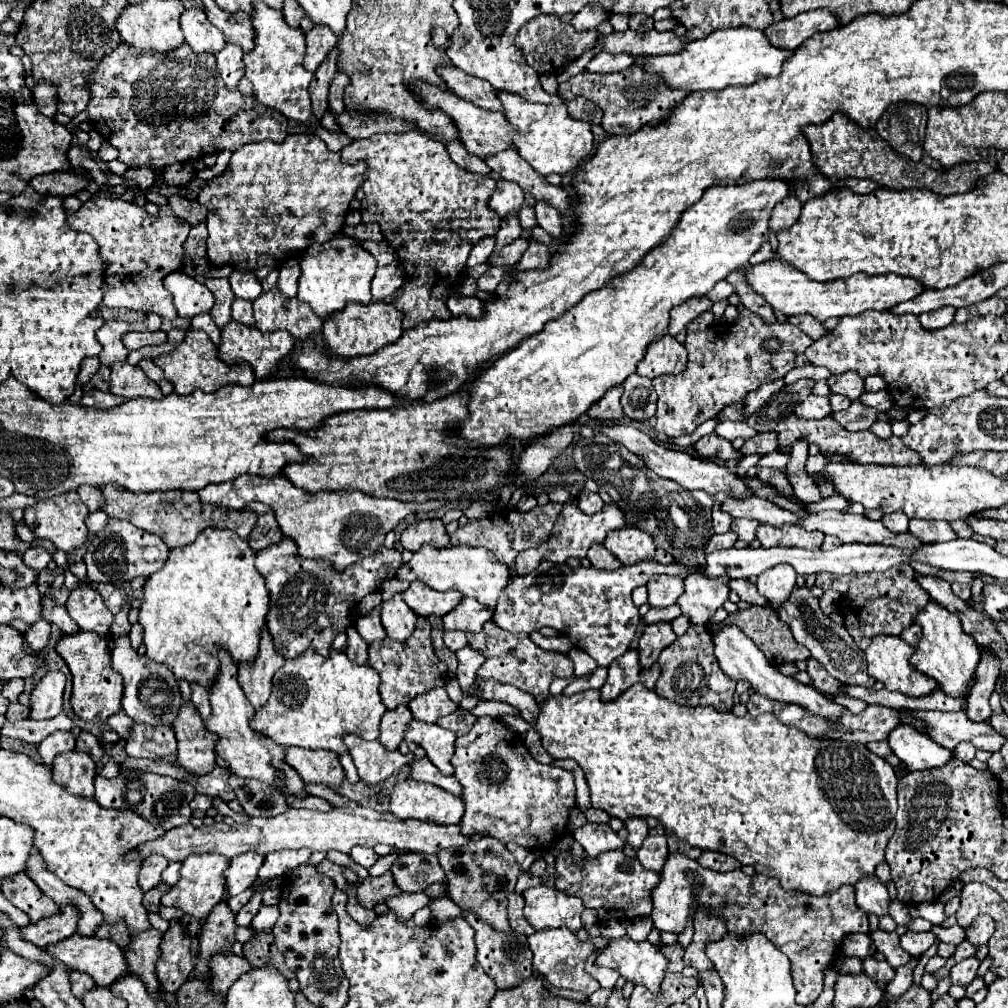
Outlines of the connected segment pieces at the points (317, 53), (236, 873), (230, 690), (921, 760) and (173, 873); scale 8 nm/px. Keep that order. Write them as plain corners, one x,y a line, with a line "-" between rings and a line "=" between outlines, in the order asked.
315,24
305,36
307,36
307,52
303,58
303,66
309,72
315,72
319,64
327,58
327,54
335,48
337,36
329,26
321,26
321,24
=
247,852
245,856
237,856
231,860
229,868
225,870
225,888
229,896
241,894
243,890
251,888
257,880
257,872
263,864
263,856
257,852
=
219,648
219,660
221,660
221,668
219,674
215,678
215,684
209,690
209,704
211,704
211,716
205,722
205,728
209,728
209,732
217,734
217,754
229,764
231,774
241,776
241,778
255,778
261,782
267,782
275,788
279,788
285,796
289,794
297,794
297,796
309,796
303,790
303,780
301,776
297,776
297,772
293,772
293,768
287,768
287,764
281,760
281,756
285,756
283,746
275,744
273,740
269,740
267,736
263,736
261,732
255,732
249,726
249,718
253,716
255,708
251,706
251,702
247,700
247,696
243,694
239,682
237,682
237,664
231,658
231,654
223,648
=
907,724
895,726
887,736
891,752
911,770
929,770
939,768
951,760
951,750
941,748
929,736
913,730
=
171,862
171,864
163,870
163,874
161,874
161,882
169,884
169,886
177,884
177,880
179,880
179,868
181,868
179,862

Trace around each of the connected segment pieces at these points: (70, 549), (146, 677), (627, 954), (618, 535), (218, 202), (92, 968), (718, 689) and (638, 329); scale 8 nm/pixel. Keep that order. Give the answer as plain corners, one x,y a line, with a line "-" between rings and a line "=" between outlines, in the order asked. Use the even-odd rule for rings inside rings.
73,490
63,492
61,496
53,496
49,500
35,502
31,508
25,508
23,520
39,538
49,538
59,550
63,550
65,554
73,554
87,540
87,526
85,526
87,514
89,514
87,506
81,502
77,490
=
119,636
113,638
111,644
111,654
113,654
113,668
123,676
123,700
121,706
125,710
125,714
133,720
145,720
145,724
171,724
177,718
177,712
181,708
181,692
179,692
179,684
173,676
173,672
159,662
153,662
145,656
141,656
137,650
131,648
129,636
=
629,936
609,940
595,964
613,968
633,984
643,984
651,992
661,992
661,982
667,972
667,960
657,946
647,940
633,942
=
619,528
607,534
603,546
615,554
621,564
635,564
637,560
655,560
655,544
653,538
647,532
641,532
639,528
=
291,134
283,142
251,142
241,146
233,152
229,166
223,174
211,178
201,194
199,200
209,210
207,214
207,254
211,264
215,266
249,266
255,270
263,266
263,262
269,268
275,268
281,264
283,256
293,250
305,250
311,242
325,242
337,236
345,224
345,214
349,210
349,204
365,180
365,162
357,164
345,164
341,162
341,154
331,152
323,140
317,136
307,134
=
73,934
71,938
65,938
57,944
47,946
47,954
55,960
61,960
69,970
87,972
95,980
97,986
111,986
129,974
129,966
127,966
127,960
123,956
123,950
113,940
101,940
97,936
=
691,626
685,636
677,638
669,648
659,654
661,676
655,684
655,692
667,700
689,706
711,704
719,712
729,712
733,706
735,680
721,672
717,660
713,660
713,642
705,626
=
753,180
745,184
711,186
701,200
687,208
673,228
671,236
653,248
645,260
627,274
609,280
603,288
589,292
577,306
567,310
557,320
545,324
543,332
523,340
517,348
495,360
485,376
481,374
469,386
469,416
455,424
455,434
479,442
485,448
501,446
507,440
531,440
545,436
553,428
577,422
605,392
619,386
629,374
637,370
637,362
643,358
645,348
665,336
669,324
669,310
683,300
707,294
719,280
725,280
729,272
743,268
747,260
761,248
769,234
769,216
777,202
791,192
791,184
783,180

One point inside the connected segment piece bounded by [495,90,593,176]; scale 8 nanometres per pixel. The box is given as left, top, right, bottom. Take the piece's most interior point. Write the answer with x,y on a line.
547,137

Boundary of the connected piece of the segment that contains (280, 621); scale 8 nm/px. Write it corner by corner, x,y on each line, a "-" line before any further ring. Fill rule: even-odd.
283,538
281,544
275,544
273,548
265,548
265,552
259,552
255,566
265,576
267,590
271,594
267,630
273,636
277,652
281,652
283,658
295,658
303,654
307,648
315,648
321,656
329,656
329,650
345,650
345,628
353,624
351,610
359,604
359,598
379,590
385,580
395,578
395,572
403,566
403,560
357,560
343,572
337,572
333,564
325,560
297,560
297,546
291,540

